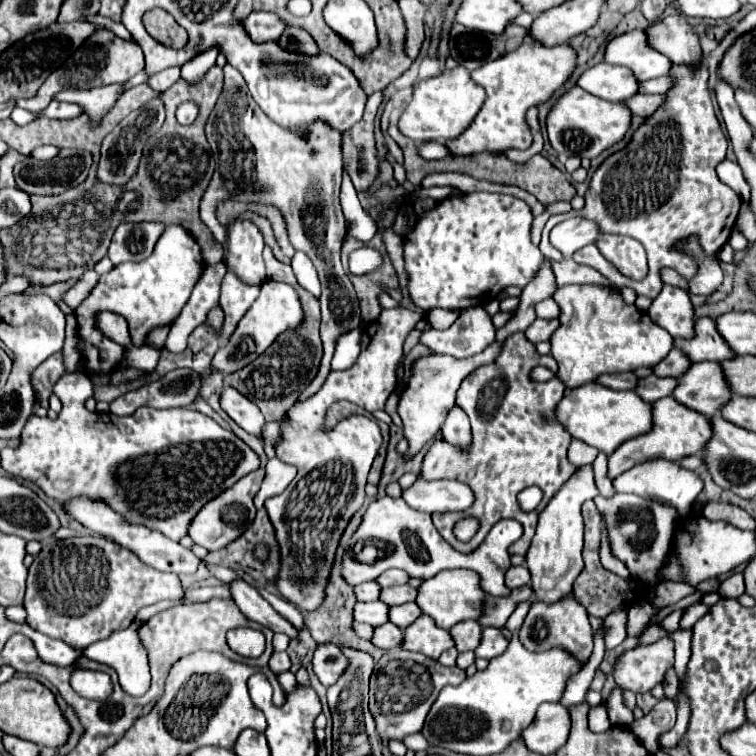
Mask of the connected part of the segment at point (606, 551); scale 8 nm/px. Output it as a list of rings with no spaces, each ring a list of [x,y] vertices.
[[[605,524],[602,526],[601,547],[600,547],[600,561],[605,569],[617,574],[622,578],[629,578],[630,571],[625,567],[617,557],[611,553],[609,547],[609,539],[607,539],[607,531]]]

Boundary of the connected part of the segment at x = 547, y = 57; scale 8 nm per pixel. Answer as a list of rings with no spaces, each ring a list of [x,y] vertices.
[[[527,39],[519,49],[511,51],[509,55],[481,65],[471,73],[471,77],[487,91],[487,101],[483,103],[469,129],[461,137],[445,141],[445,145],[451,149],[453,155],[473,155],[481,151],[505,153],[507,149],[529,149],[531,129],[525,123],[527,109],[547,103],[553,93],[569,81],[575,67],[577,51],[569,43],[545,47],[535,39]]]

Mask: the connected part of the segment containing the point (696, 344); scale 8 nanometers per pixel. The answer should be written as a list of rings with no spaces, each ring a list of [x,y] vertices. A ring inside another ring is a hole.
[[[701,317],[695,323],[695,337],[685,341],[679,339],[677,347],[689,355],[693,363],[697,361],[725,361],[737,357],[731,347],[727,347],[725,339],[719,335],[715,327],[715,319]]]

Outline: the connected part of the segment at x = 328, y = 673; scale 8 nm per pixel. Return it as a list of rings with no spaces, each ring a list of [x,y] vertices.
[[[323,643],[315,649],[313,671],[325,687],[333,685],[345,671],[345,667],[347,667],[347,657],[335,643]]]

